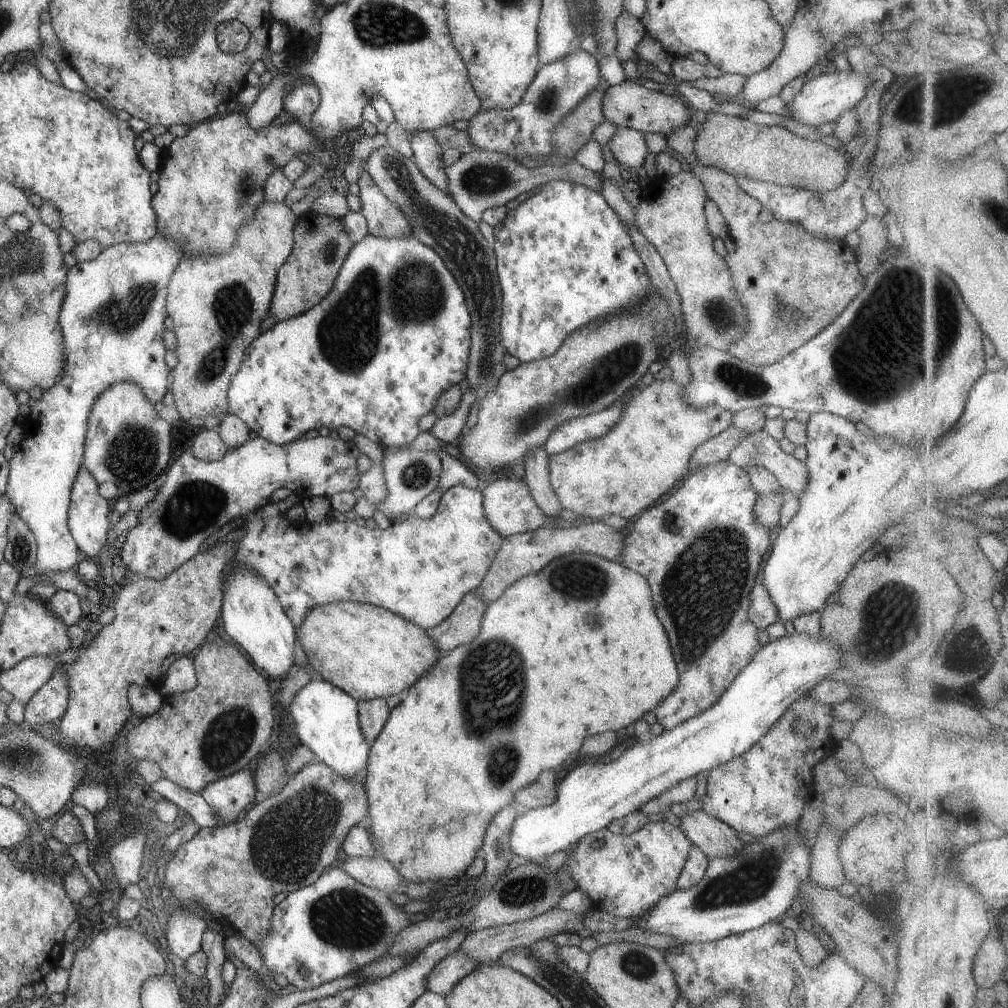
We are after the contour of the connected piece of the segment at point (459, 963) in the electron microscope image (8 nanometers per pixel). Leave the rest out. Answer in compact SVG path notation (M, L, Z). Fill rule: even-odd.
M455 950L443 957L424 978L424 986L441 996L445 996L458 980L461 980L469 971L472 971L478 964L471 960L466 954Z

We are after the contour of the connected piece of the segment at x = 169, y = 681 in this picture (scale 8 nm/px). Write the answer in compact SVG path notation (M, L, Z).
M181 655L169 666L166 676L156 686L158 693L163 697L175 693L184 693L195 688L196 674L192 660Z

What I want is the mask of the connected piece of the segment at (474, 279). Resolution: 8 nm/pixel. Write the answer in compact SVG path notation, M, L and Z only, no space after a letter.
M385 144L367 155L363 168L378 186L381 194L384 194L401 211L408 222L410 235L432 248L441 257L465 295L465 304L471 322L470 349L464 378L465 388L473 390L474 401L471 403L463 432L474 424L478 401L494 389L498 378L506 370L502 363L506 352L498 339L502 296L496 273L494 248L483 238L477 223L465 216L447 193L433 186L421 171L416 169L411 158L401 155Z

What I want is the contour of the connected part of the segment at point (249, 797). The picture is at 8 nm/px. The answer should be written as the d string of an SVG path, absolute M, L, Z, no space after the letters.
M247 766L241 770L207 783L198 792L211 810L220 818L220 825L229 824L240 816L259 798L252 772Z

